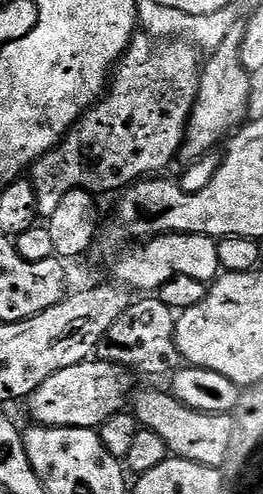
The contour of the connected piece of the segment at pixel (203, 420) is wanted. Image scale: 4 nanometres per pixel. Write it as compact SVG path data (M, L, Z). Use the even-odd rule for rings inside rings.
M158 388L135 391L132 396L132 411L139 425L152 430L152 434L157 434L177 459L191 460L217 469L221 469L222 463L230 460L230 450L236 435L233 415L192 410L187 404L180 403L177 396L166 390L161 392Z

